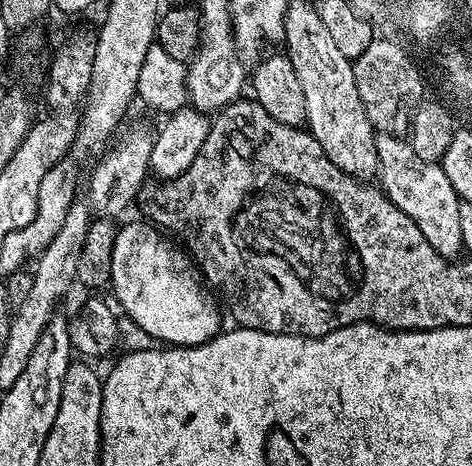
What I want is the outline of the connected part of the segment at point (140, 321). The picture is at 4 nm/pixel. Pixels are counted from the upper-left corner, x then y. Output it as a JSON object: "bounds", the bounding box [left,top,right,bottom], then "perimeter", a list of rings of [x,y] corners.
{"bounds":[110,221,221,347],"perimeter":[[[143,221],[120,224],[115,234],[110,288],[115,289],[118,308],[123,308],[122,312],[131,317],[137,327],[149,331],[156,342],[182,347],[213,340],[221,332],[216,298],[205,288],[192,258],[154,224]]]}

